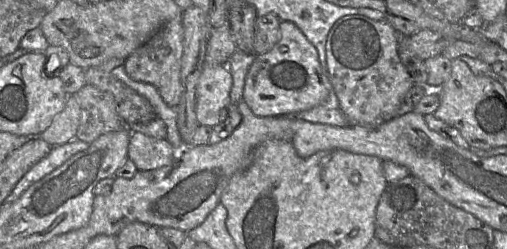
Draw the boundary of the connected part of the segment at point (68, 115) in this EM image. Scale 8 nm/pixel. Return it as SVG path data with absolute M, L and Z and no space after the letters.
M67 96L65 108L40 137L52 147L66 144L76 139L80 117L81 108L76 96Z

